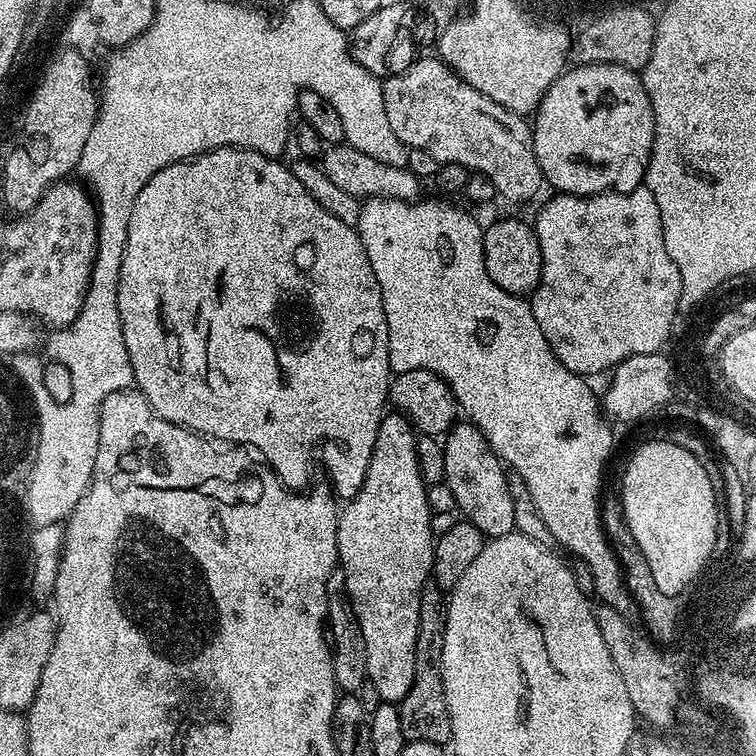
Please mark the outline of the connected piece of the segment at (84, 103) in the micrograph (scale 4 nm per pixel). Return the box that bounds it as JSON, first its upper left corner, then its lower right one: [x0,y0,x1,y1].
[6,56,99,216]

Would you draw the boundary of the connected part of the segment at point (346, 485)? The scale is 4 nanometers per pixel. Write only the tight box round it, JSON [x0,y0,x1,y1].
[118,148,389,502]

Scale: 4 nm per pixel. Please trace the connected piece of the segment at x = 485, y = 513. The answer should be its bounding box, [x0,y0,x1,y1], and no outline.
[442,422,517,538]

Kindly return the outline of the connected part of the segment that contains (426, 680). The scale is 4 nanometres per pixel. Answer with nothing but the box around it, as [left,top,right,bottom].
[398,586,452,746]

